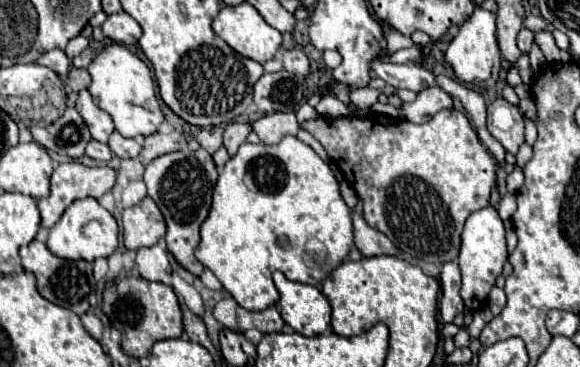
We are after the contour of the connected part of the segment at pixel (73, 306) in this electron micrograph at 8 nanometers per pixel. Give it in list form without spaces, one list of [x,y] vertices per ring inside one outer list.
[[[32,241],[30,245],[24,245],[20,249],[20,257],[22,257],[22,267],[26,271],[32,271],[36,275],[36,281],[38,281],[38,293],[64,307],[64,309],[70,309],[74,311],[76,315],[82,315],[90,309],[90,303],[88,303],[88,297],[90,293],[96,289],[96,279],[92,275],[92,265],[86,263],[86,261],[68,261],[68,259],[60,259],[56,255],[52,255],[44,243],[40,241]]]

